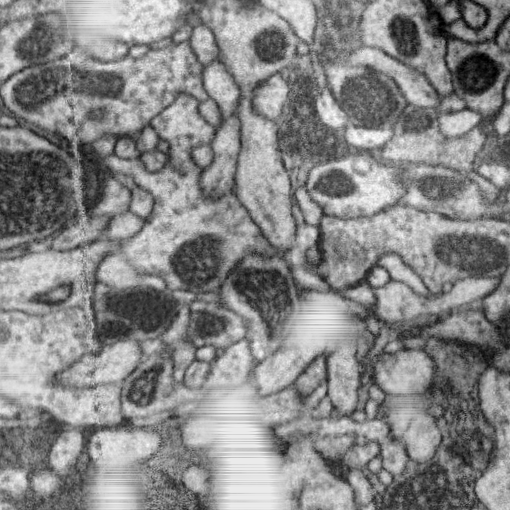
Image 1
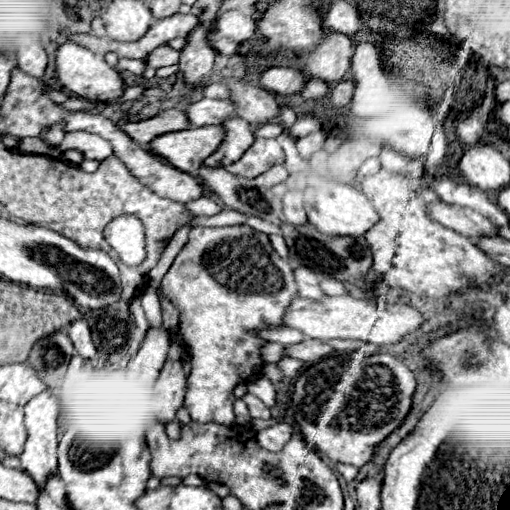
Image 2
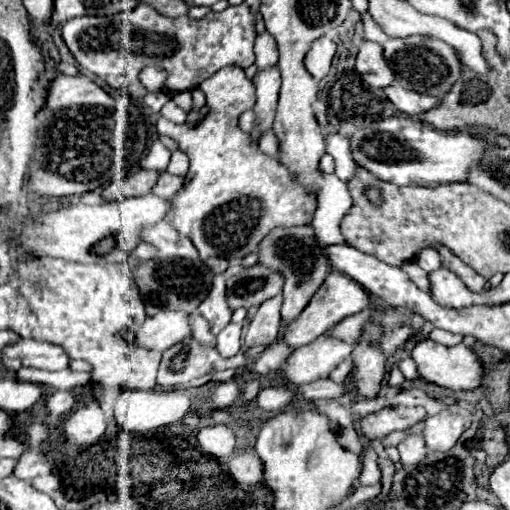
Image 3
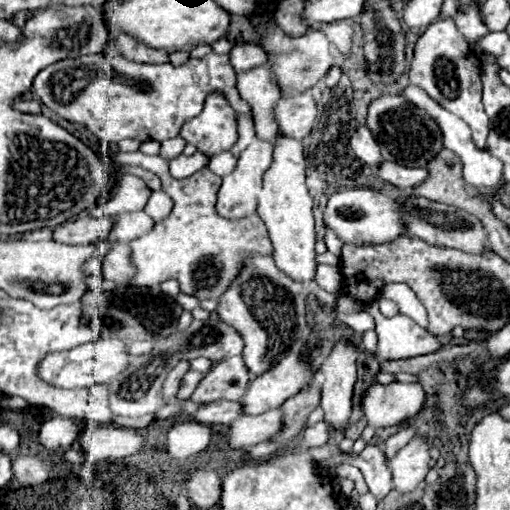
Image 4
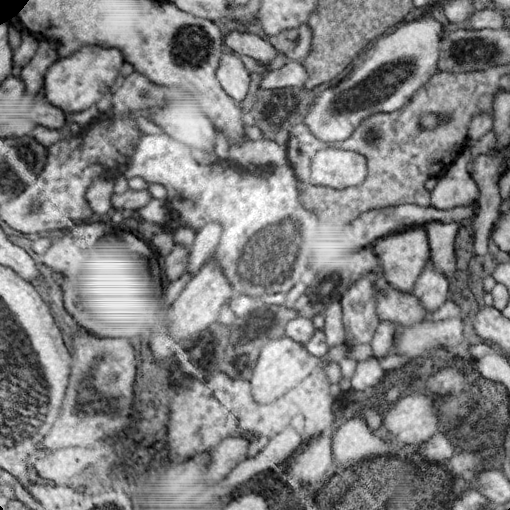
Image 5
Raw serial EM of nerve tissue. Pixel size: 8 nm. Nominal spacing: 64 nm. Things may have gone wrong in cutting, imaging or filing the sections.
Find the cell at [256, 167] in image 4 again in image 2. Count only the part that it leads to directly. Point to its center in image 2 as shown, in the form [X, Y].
[166, 397]

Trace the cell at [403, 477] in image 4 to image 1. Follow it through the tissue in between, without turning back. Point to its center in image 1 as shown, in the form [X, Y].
[422, 441]

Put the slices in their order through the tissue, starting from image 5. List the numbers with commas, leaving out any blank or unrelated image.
5, 2, 3, 1, 4

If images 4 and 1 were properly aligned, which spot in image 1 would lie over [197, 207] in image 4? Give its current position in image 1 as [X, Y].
[176, 201]

